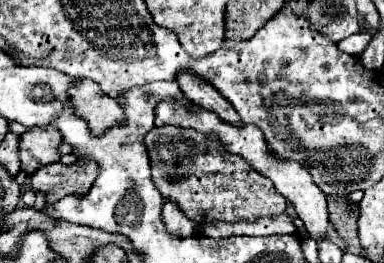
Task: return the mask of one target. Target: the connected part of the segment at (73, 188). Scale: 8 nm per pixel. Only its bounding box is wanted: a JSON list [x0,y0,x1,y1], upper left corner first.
[31,158,99,204]

